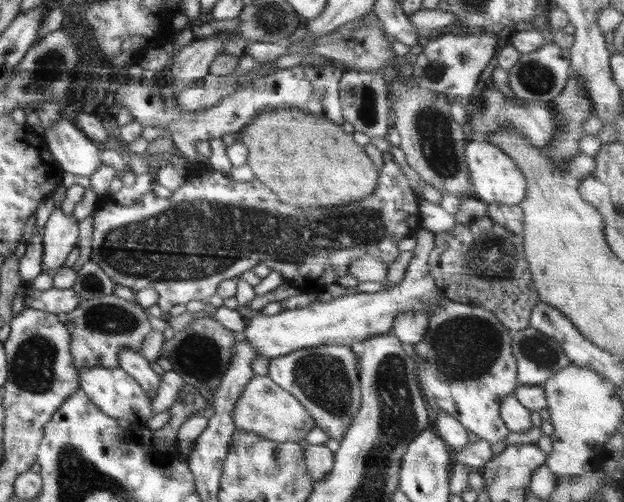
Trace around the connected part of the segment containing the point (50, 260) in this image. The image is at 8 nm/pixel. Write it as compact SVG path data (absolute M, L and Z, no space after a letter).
M55 208L44 226L41 275L52 273L65 263L70 251L77 246L79 235L77 219L72 215L65 215L60 208Z

